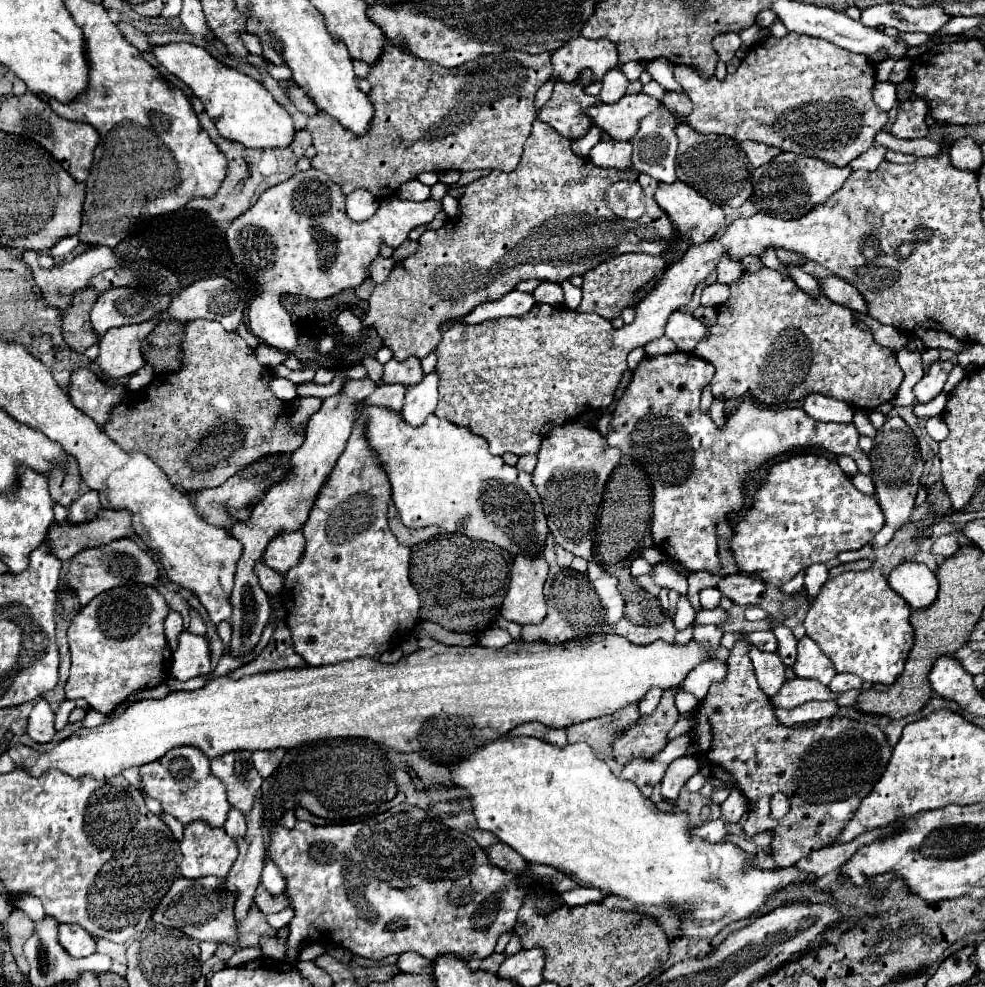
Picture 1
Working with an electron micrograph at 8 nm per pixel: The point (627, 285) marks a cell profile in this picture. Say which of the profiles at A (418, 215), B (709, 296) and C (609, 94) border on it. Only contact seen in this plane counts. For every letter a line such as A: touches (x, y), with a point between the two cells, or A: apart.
A: apart
B: apart
C: apart

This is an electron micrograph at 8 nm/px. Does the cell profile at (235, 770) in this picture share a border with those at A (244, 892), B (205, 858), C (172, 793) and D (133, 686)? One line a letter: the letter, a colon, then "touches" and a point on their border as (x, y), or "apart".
A: touches (252, 807)
B: apart
C: touches (222, 782)
D: apart

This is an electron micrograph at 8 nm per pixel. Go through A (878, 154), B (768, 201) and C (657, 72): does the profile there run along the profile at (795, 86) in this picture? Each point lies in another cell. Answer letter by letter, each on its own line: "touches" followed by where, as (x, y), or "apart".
A: touches (859, 156)
B: touches (815, 156)
C: touches (674, 75)

